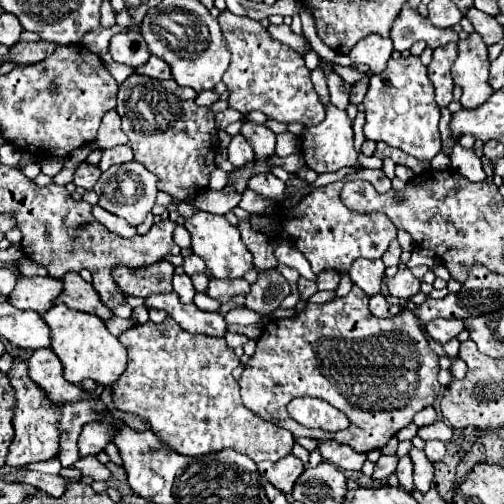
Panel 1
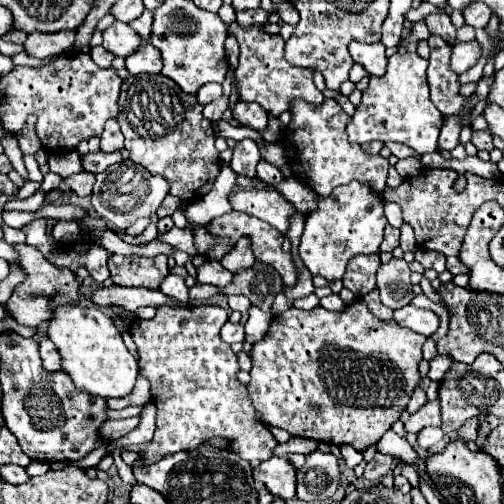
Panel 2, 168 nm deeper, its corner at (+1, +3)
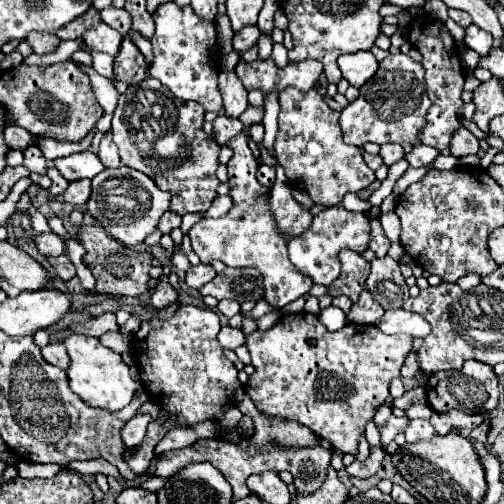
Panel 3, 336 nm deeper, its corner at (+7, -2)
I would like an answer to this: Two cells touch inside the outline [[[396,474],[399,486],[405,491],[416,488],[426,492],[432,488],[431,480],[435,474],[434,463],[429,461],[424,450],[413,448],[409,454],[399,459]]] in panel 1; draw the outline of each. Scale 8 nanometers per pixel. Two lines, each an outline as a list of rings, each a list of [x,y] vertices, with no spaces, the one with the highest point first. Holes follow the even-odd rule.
[[[413,448],[408,455],[412,457],[414,465],[414,488],[422,492],[429,491],[429,488],[432,488],[431,480],[435,474],[434,463],[429,461],[424,450]]]
[[[407,454],[399,459],[396,474],[399,479],[399,486],[405,491],[414,489],[413,470],[414,465],[411,456]]]

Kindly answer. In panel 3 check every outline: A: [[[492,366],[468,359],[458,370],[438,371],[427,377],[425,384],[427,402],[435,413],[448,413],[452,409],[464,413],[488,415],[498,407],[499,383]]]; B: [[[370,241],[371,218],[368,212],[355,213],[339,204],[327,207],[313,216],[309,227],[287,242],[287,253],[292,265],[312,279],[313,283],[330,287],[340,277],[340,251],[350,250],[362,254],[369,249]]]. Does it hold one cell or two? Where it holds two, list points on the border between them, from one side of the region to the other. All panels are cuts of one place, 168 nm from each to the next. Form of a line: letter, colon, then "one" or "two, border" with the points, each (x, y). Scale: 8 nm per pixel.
A: one
B: one

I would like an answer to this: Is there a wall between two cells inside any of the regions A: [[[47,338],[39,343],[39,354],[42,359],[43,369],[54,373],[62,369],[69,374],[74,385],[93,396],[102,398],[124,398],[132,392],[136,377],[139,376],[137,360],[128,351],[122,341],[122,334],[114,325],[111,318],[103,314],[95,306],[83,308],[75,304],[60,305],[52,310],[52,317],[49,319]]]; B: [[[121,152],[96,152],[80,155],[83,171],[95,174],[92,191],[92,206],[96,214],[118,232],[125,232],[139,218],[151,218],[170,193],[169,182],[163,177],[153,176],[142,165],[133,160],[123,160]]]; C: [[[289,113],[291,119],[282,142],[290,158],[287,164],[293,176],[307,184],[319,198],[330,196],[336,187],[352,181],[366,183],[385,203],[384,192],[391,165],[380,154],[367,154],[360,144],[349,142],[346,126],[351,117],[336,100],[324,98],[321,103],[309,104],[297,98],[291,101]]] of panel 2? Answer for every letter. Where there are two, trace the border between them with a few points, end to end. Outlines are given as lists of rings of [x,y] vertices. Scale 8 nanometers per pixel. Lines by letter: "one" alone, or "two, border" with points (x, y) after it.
A: two, border (47, 336), (55, 346), (61, 358), (63, 368)
B: two, border (122, 161), (108, 165), (95, 175)
C: one

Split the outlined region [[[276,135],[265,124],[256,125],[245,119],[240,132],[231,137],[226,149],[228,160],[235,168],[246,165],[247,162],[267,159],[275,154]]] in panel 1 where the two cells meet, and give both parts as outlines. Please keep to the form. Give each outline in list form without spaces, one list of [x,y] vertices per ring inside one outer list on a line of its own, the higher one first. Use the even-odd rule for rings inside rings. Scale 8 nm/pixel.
[[[245,119],[240,133],[245,136],[247,142],[250,143],[255,154],[255,160],[267,159],[275,154],[275,138],[276,135],[265,124],[256,125],[250,120]]]
[[[240,132],[234,137],[231,137],[226,149],[228,150],[228,160],[235,168],[240,168],[246,165],[247,162],[255,160],[253,148]]]

